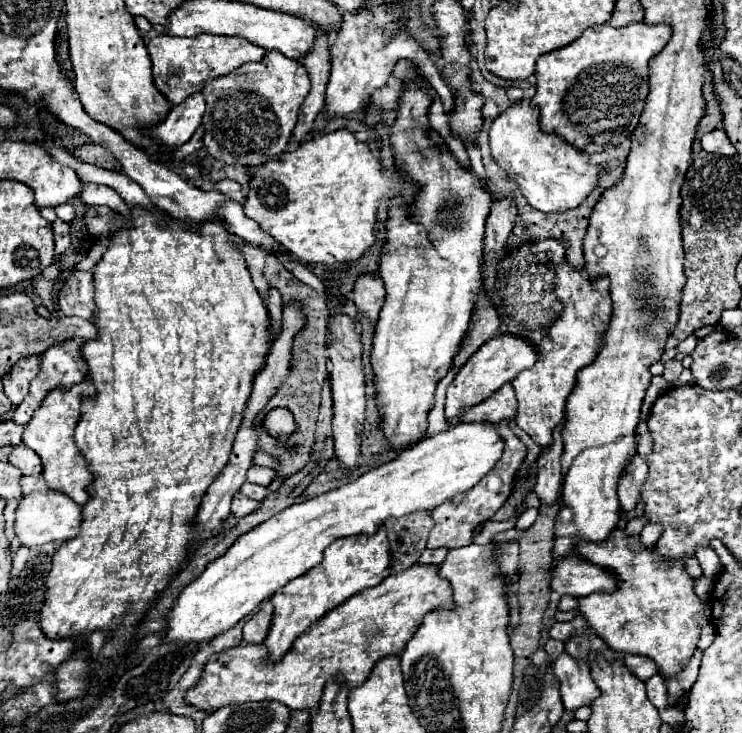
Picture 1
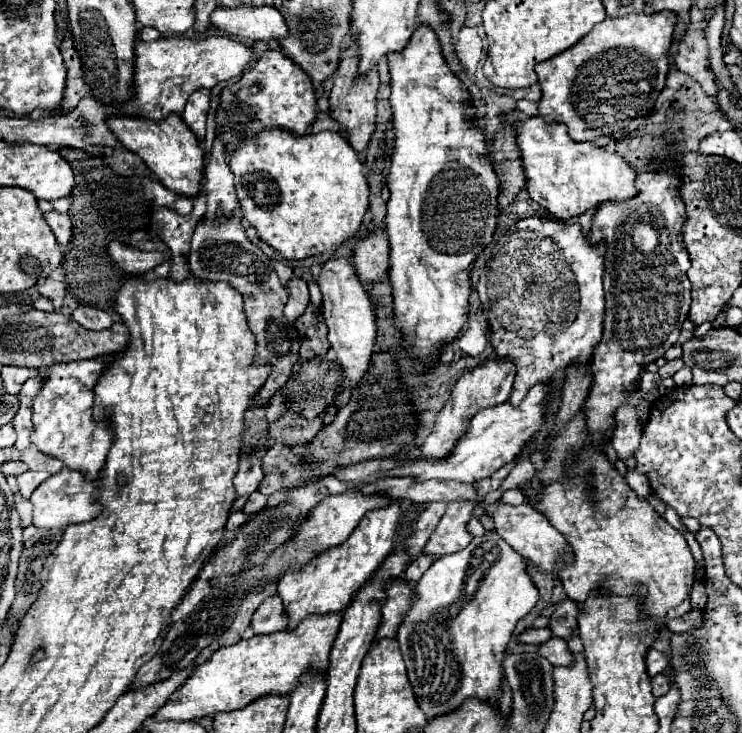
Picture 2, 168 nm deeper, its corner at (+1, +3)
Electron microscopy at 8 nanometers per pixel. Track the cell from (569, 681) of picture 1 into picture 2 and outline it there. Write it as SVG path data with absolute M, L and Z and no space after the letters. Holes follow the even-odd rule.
M551 637L549 641L541 643L539 645L539 651L537 651L541 657L545 657L551 665L571 665L573 661L573 655L571 651L567 649L567 643L561 639L561 637Z

